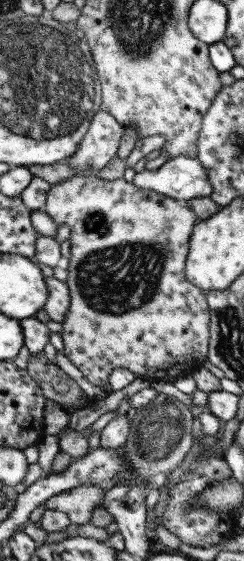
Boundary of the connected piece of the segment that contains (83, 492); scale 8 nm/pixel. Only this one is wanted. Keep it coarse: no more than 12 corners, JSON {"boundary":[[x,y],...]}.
{"boundary":[[82,485],[49,497],[45,510],[85,525],[106,491]]}

